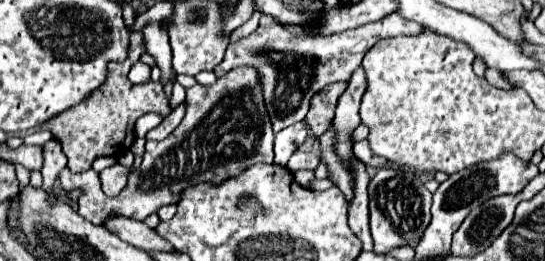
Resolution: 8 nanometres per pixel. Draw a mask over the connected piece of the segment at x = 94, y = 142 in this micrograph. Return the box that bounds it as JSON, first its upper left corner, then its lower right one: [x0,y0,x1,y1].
[39,33,170,171]

